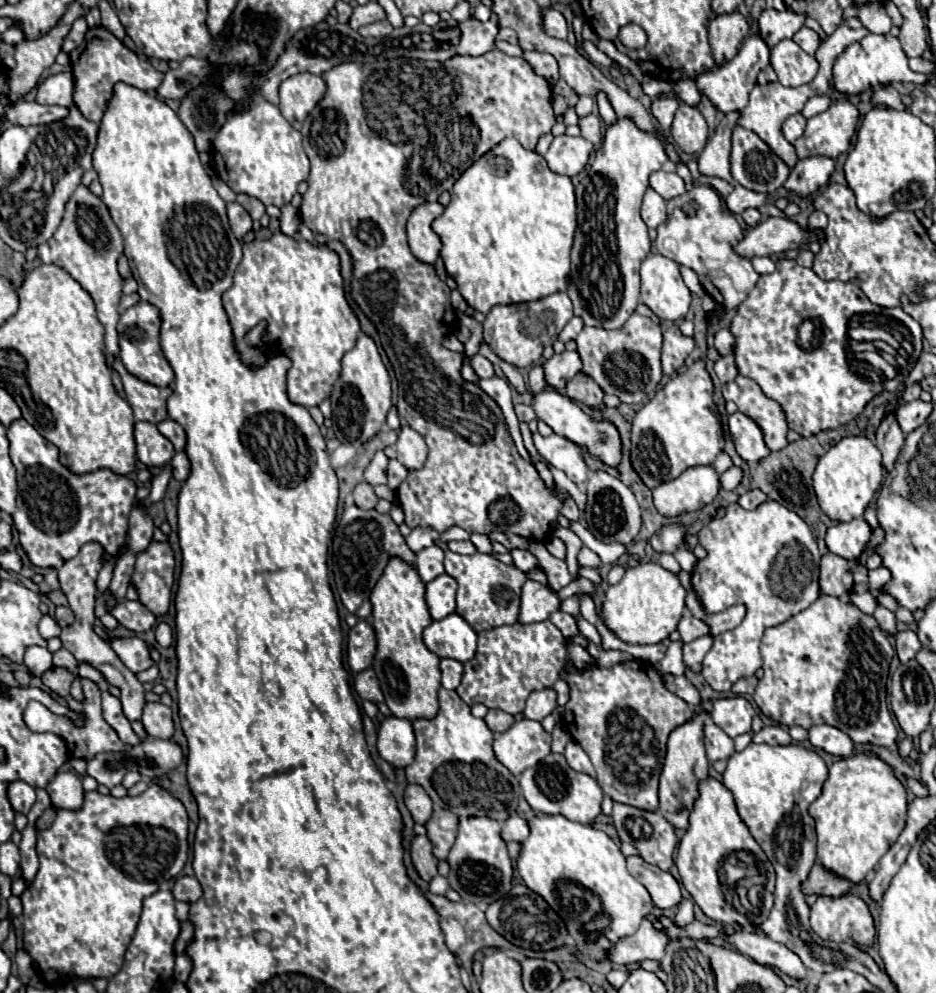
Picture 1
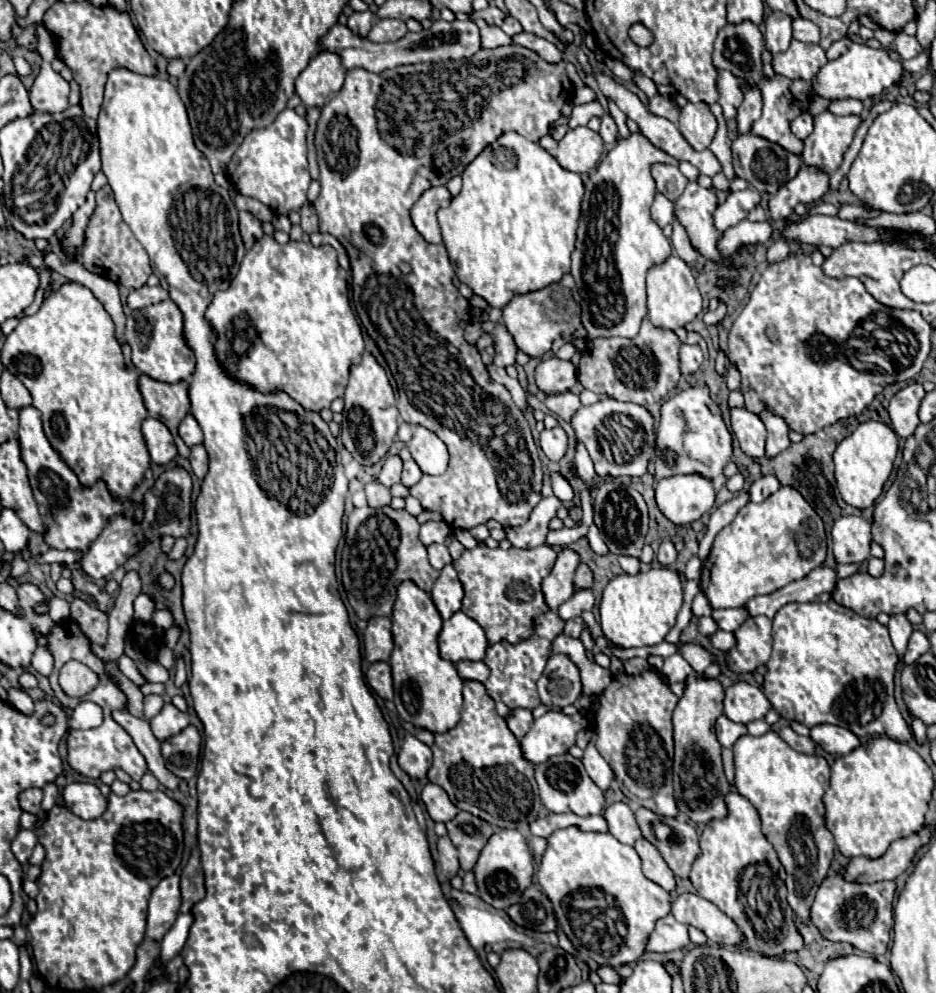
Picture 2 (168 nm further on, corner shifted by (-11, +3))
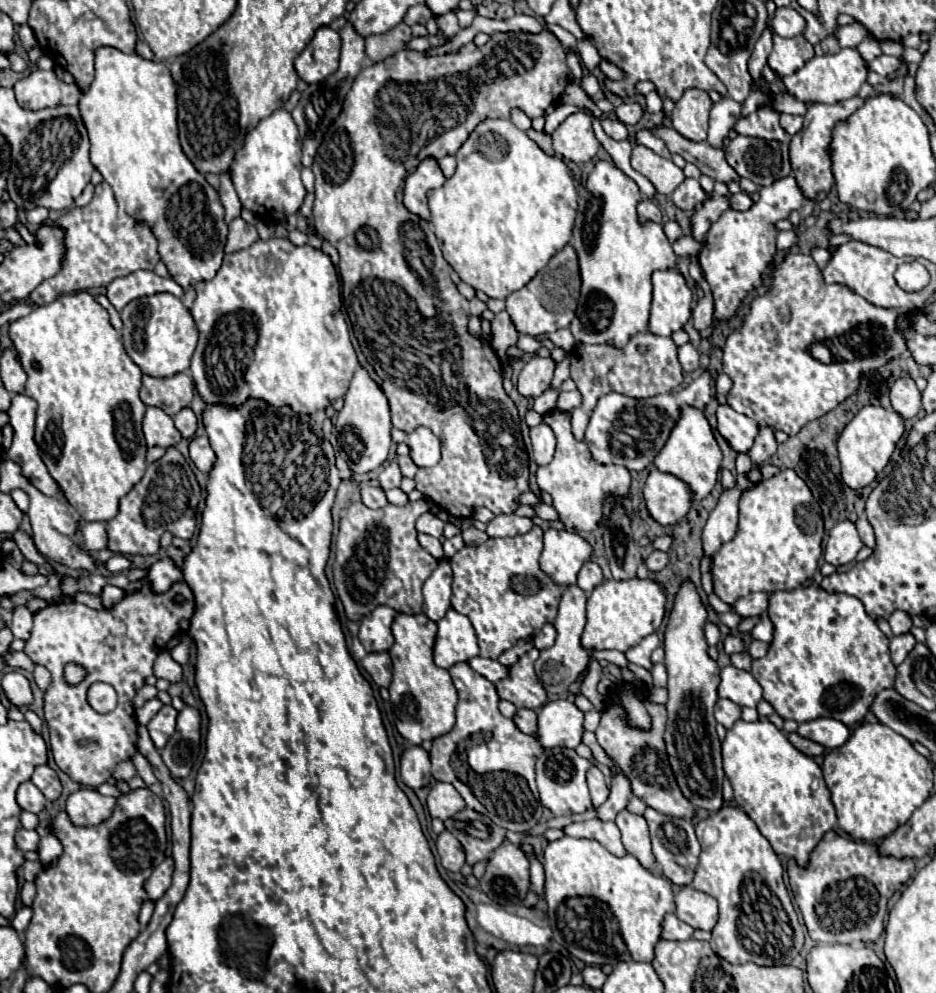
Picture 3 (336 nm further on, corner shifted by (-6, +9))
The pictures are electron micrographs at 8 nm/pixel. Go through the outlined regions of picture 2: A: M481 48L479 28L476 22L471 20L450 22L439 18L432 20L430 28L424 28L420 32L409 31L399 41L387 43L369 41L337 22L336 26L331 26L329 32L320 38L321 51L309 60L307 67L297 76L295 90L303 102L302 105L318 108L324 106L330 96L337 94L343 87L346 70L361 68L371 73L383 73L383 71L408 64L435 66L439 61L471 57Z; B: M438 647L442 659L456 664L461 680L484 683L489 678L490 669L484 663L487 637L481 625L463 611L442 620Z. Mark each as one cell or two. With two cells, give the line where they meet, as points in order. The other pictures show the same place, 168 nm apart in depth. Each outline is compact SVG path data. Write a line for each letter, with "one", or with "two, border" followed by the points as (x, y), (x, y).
A: two, border (321, 51), (333, 51), (339, 57), (341, 65), (346, 69)
B: two, border (483, 661), (460, 660), (455, 663)

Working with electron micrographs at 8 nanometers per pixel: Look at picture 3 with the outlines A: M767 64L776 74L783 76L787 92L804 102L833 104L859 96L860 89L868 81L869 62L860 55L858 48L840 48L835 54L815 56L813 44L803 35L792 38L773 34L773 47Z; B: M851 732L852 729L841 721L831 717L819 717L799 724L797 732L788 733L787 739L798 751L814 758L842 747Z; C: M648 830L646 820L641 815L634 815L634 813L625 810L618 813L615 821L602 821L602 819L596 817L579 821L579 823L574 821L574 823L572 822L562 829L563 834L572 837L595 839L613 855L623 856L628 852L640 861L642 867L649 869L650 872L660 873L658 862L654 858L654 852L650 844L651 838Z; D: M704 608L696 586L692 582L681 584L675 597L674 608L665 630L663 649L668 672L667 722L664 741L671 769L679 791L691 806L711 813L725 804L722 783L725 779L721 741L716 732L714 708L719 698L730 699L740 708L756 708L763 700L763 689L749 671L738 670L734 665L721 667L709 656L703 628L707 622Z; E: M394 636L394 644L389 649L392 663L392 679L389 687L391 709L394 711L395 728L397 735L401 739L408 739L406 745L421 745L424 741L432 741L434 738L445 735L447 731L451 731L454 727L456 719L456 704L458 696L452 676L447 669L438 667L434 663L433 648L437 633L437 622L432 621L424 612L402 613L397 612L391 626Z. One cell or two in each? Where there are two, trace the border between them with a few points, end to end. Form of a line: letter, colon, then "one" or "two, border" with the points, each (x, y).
A: two, border (815, 56), (793, 73), (783, 76)
B: two, border (797, 731), (799, 734), (818, 742), (826, 750)
C: two, border (615, 821), (620, 831), (621, 843), (626, 852)
D: two, border (721, 667), (719, 671), (720, 682), (716, 690), (719, 697)
E: one

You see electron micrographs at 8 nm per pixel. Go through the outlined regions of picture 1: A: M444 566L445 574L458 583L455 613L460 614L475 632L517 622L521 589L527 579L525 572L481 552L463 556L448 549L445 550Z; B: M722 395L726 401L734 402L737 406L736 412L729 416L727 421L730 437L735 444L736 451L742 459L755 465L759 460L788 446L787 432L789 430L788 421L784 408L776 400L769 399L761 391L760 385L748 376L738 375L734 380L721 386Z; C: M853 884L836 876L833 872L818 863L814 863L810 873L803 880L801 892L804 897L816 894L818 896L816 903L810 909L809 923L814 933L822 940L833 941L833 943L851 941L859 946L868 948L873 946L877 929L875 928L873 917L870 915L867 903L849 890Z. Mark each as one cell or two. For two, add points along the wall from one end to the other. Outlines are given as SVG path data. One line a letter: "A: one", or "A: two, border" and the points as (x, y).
A: one
B: two, border (738, 411), (745, 413), (760, 428), (763, 433), (763, 440), (771, 450)
C: two, border (848, 893), (835, 897), (818, 896)

